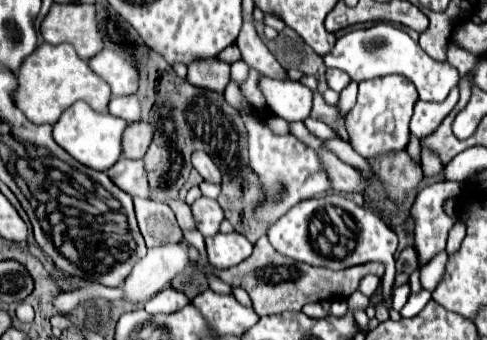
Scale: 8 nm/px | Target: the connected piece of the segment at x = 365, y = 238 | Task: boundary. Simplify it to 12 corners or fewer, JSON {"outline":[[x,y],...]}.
{"outline":[[337,194],[267,230],[279,254],[343,270],[395,268],[395,232]]}

